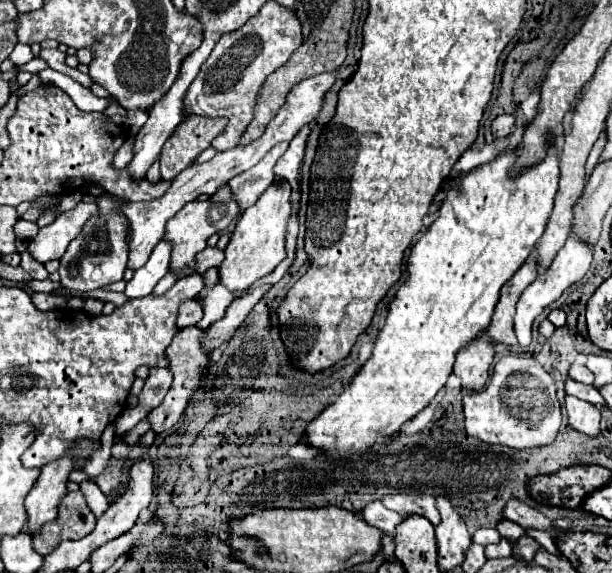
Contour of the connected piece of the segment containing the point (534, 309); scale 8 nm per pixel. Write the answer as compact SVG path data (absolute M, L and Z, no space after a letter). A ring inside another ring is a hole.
M571 232L565 246L557 252L555 260L551 262L551 266L539 274L539 278L527 286L527 290L521 294L519 302L517 302L517 314L515 314L515 334L519 340L519 346L529 346L531 342L531 324L533 320L543 312L545 306L549 306L553 300L557 300L571 284L575 284L577 280L581 280L585 276L585 272L589 270L589 264L593 260L593 246L589 246L587 240L583 240L579 234Z

